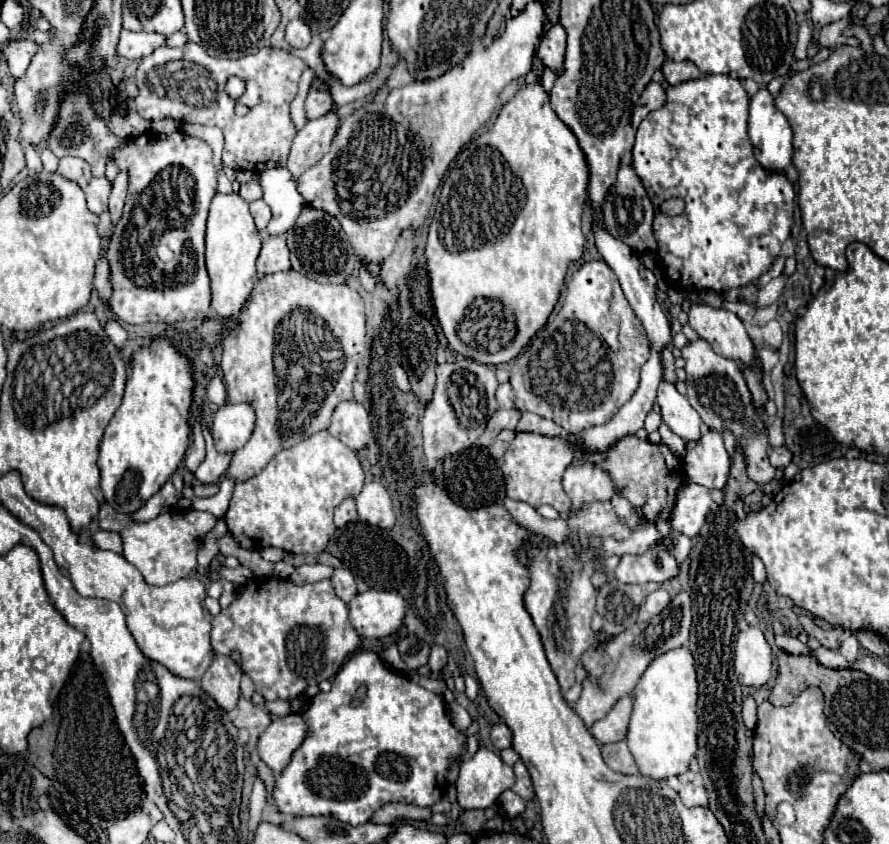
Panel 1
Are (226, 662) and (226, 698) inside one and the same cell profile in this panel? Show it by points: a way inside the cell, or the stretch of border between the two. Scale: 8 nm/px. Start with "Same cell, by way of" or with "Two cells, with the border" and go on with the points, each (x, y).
Same cell, by way of (225, 678)

